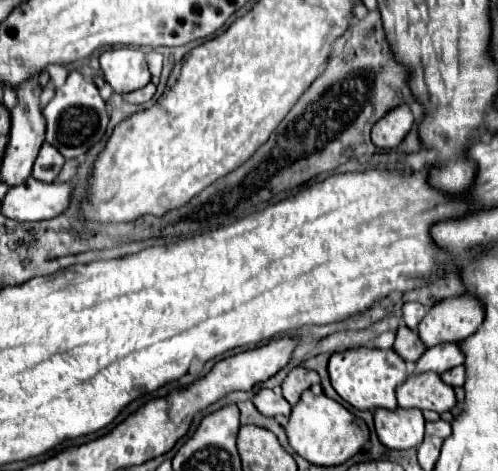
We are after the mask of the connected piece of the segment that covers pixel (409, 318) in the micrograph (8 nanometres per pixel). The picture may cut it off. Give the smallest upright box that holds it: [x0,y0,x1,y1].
[403,302,425,330]

